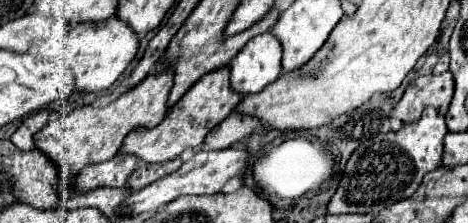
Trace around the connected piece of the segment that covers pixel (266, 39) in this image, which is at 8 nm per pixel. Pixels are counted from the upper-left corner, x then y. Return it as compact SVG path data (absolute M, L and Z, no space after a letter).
M271 33L253 37L229 63L231 89L249 95L281 75L281 45Z

